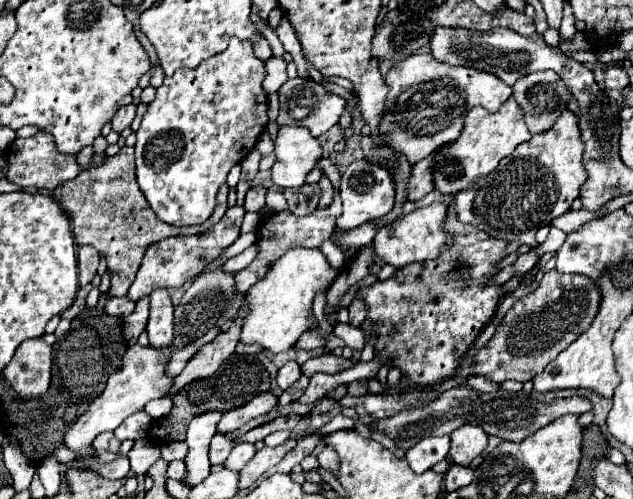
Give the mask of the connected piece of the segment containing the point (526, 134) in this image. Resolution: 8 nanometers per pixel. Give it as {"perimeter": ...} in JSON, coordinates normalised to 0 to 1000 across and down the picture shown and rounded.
{"perimeter":[[[806,194],[784,226],[771,226],[761,214],[749,214],[736,230],[736,251],[733,251],[730,271],[714,291],[698,295],[698,303],[689,311],[689,335],[686,335],[689,383],[695,383],[701,391],[708,391],[708,387],[717,391],[730,379],[746,375],[755,355],[765,355],[774,343],[780,343],[787,335],[790,319],[809,311],[812,299],[821,287],[837,283],[837,275],[840,271],[828,246],[828,222],[815,206],[812,194]]]}

